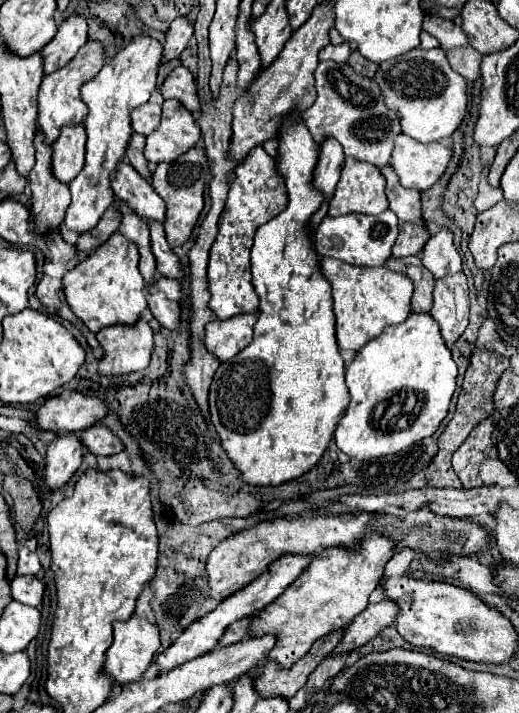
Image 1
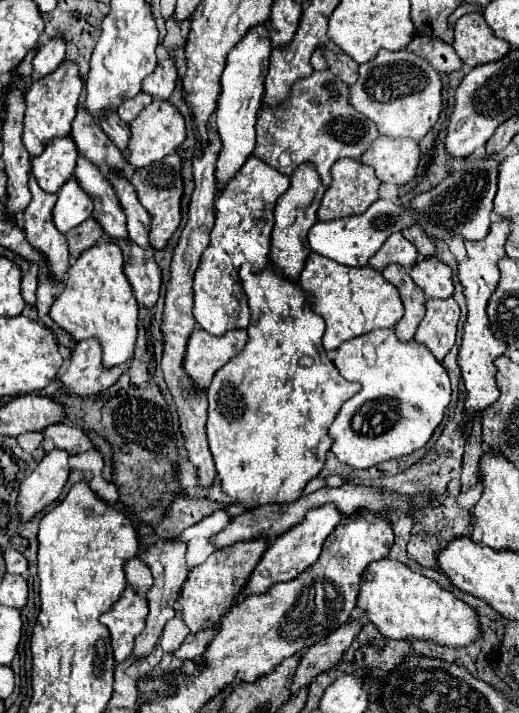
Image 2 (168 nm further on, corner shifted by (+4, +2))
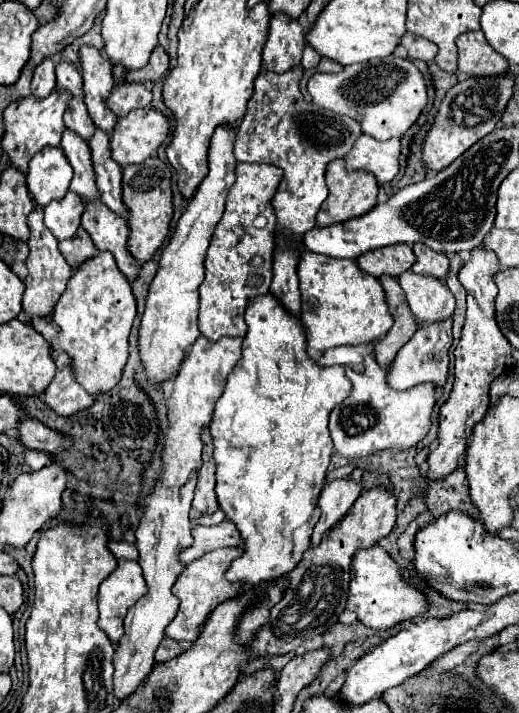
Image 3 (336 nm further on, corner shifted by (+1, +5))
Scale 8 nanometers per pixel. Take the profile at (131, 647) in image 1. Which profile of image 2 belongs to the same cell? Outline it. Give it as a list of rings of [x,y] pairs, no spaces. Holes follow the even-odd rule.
[[[127,587],[119,603],[113,605],[113,611],[101,615],[101,623],[111,631],[115,663],[123,663],[133,653],[135,637],[145,629],[147,613],[147,599],[139,597],[131,587]]]

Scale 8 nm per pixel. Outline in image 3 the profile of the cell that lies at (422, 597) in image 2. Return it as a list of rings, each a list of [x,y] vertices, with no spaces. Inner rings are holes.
[[[378,544],[358,550],[352,558],[350,568],[352,570],[350,570],[346,610],[356,612],[358,620],[364,626],[374,630],[388,630],[398,622],[420,616],[422,612],[428,610],[428,602],[424,594],[418,590],[418,586],[408,580],[402,580],[396,564],[392,564],[392,558]]]

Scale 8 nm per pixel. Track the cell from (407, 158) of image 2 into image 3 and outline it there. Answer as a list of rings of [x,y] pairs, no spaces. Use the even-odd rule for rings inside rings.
[[[362,134],[344,156],[344,162],[348,170],[370,172],[378,184],[386,184],[398,174],[398,154],[400,140],[378,142]]]

